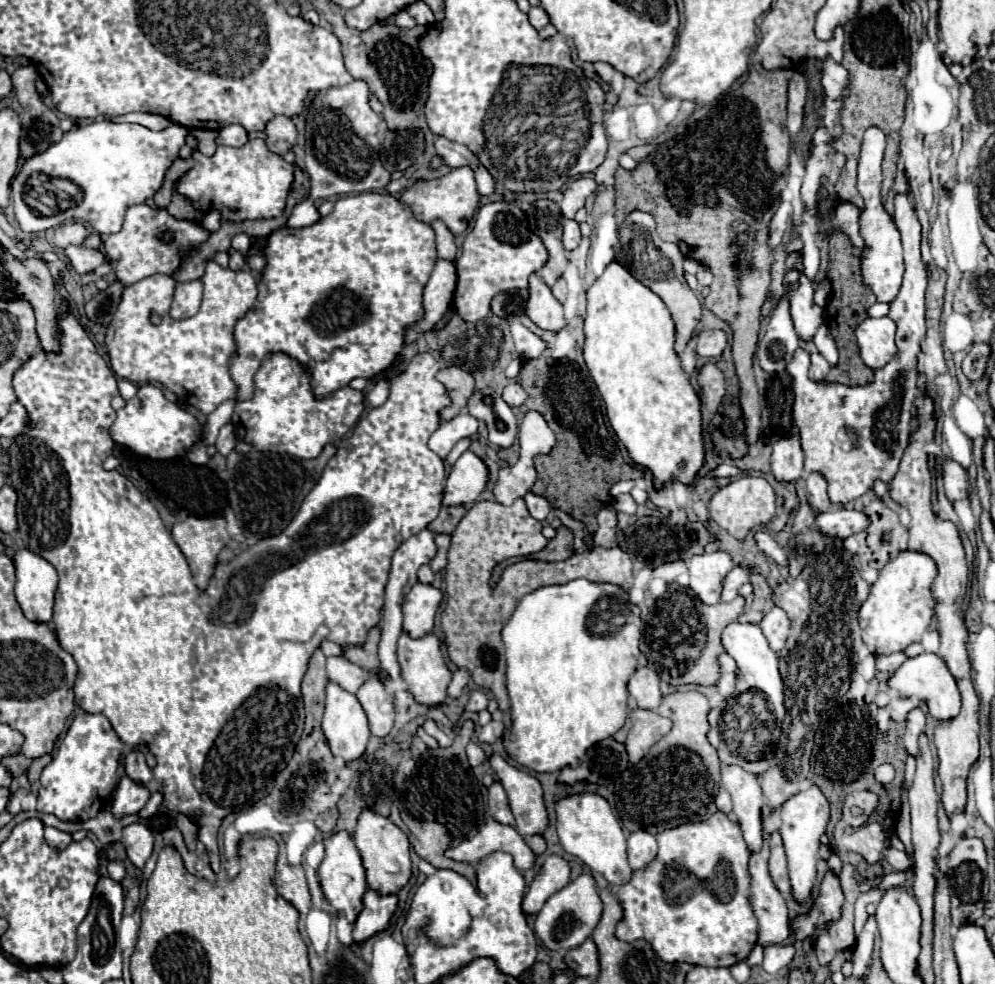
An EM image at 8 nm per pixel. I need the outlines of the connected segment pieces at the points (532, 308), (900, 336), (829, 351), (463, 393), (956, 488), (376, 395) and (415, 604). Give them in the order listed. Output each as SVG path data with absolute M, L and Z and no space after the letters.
M538 273L530 275L530 297L526 301L526 315L542 329L550 331L560 331L566 321L564 321L564 309L562 303L552 295L550 287L542 281Z
M896 195L894 223L904 247L904 279L898 297L890 303L888 317L896 323L896 355L886 367L874 369L874 381L858 387L844 387L838 383L818 385L806 377L806 351L798 349L788 365L794 379L794 423L800 431L804 451L804 469L818 471L828 481L828 495L832 503L848 503L862 497L874 481L890 483L898 473L900 459L910 437L910 419L914 399L918 395L916 359L920 343L926 337L924 321L924 291L926 265L920 257L920 223L908 195Z
M822 325L814 337L814 345L818 347L820 355L824 355L824 359L830 363L830 365L836 365L838 363L838 351L836 351L836 343L834 343L834 337L828 329L828 325Z
M446 367L446 369L438 371L436 379L446 387L450 401L452 401L450 407L444 407L440 411L440 419L448 421L448 419L456 417L466 407L468 397L474 391L474 377L460 367Z
M946 457L942 459L942 481L944 481L944 489L946 489L946 495L950 497L950 501L968 497L970 485L968 485L966 469Z
M384 377L376 383L376 387L366 395L366 405L368 407L380 407L390 393L390 377Z
M416 583L410 593L404 599L402 611L404 611L404 631L410 637L422 637L432 631L434 615L440 607L442 591L434 585Z

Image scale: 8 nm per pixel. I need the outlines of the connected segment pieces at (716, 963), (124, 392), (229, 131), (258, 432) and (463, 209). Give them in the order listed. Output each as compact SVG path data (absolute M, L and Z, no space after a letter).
M716 811L710 819L706 821L698 821L698 823L684 823L682 827L672 827L672 829L666 829L666 831L660 831L656 835L656 841L658 841L658 855L654 857L654 861L650 861L644 869L638 869L632 877L630 883L622 885L616 889L616 895L618 895L618 901L622 905L622 919L618 921L616 925L616 937L622 939L622 941L636 941L636 939L646 939L652 949L656 951L656 955L666 961L666 963L692 963L692 965L706 965L706 967L732 967L740 961L746 959L746 955L752 951L752 947L756 945L756 939L758 939L758 921L756 921L756 915L752 911L752 905L750 905L750 873L748 873L748 859L750 859L750 853L748 853L748 847L742 839L742 831L738 827L738 823L730 821L726 817L726 813L722 811Z
M118 379L118 389L120 389L120 395L122 395L124 401L132 399L136 395L136 391L138 391L138 387L132 381L126 381L126 379Z
M226 125L224 129L220 129L220 135L216 139L218 145L232 145L232 147L240 147L248 141L248 133L244 131L242 125Z
M284 353L268 355L262 361L254 385L254 397L236 405L232 423L238 439L252 445L256 451L278 451L300 459L314 459L326 443L338 443L358 423L366 409L364 393L348 387L326 399L316 399L304 367Z
M460 167L460 169L452 169L448 175L438 177L438 179L430 179L430 181L416 181L414 185L410 185L408 189L402 191L400 201L406 203L414 217L422 223L432 223L436 219L440 219L454 235L464 233L474 217L474 211L478 207L480 195L476 191L476 181L474 181L474 171L470 171L470 167Z

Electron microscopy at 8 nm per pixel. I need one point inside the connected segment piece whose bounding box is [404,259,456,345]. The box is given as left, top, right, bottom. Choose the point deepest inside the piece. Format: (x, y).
(437, 296)

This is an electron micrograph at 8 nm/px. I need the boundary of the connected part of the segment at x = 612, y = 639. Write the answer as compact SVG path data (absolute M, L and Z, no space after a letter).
M574 579L566 585L550 585L550 587L540 587L532 593L528 593L526 597L522 597L522 601L518 603L514 615L510 617L508 625L502 629L502 639L504 639L504 647L506 647L506 661L508 661L508 673L506 673L506 685L508 685L508 695L512 701L512 729L510 729L510 741L506 741L506 753L520 765L538 771L538 773L556 773L562 767L570 765L572 761L576 761L578 757L582 757L586 753L588 747L592 747L594 743L612 737L626 721L626 711L628 711L628 691L626 691L626 683L632 677L632 673L636 671L636 663L640 657L640 609L632 603L628 603L628 593L622 591L616 585L610 583L590 583L586 579Z

